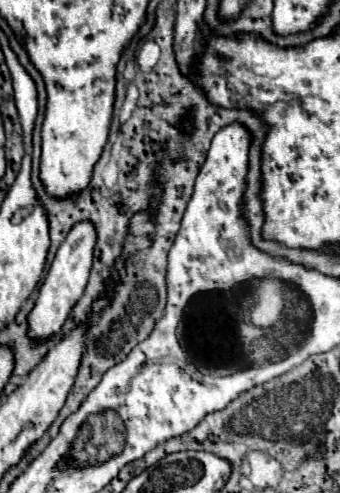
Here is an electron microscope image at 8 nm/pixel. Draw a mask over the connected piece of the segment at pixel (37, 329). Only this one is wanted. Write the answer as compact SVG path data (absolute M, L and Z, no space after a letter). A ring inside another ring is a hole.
M82 220L78 224L72 226L72 230L68 232L68 236L64 238L64 242L60 244L56 258L46 274L46 280L40 288L38 300L34 310L28 316L28 336L34 340L44 340L50 338L52 334L56 334L62 324L66 322L72 306L80 300L86 282L88 282L88 274L92 268L92 260L94 260L94 246L96 246L96 228L92 226L92 222Z

